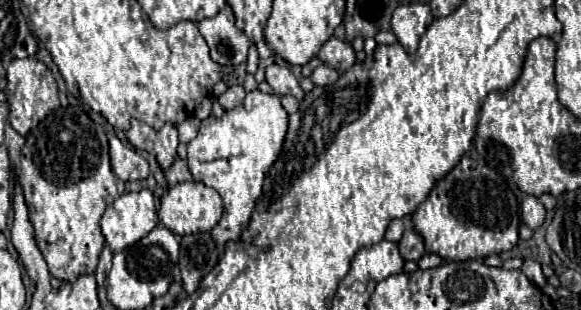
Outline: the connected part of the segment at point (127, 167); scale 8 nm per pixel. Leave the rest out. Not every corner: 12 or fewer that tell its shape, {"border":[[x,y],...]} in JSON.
{"border":[[117,136],[109,138],[119,180],[145,180],[147,160]]}

